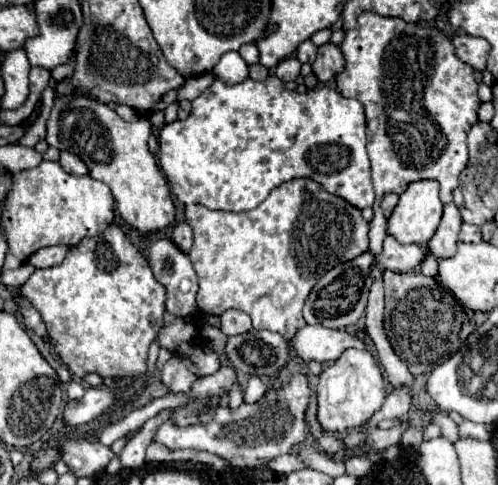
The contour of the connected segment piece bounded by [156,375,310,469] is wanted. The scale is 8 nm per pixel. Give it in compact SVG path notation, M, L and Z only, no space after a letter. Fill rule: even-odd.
M294 375L282 389L266 391L266 395L254 403L242 403L238 409L220 407L216 409L208 425L188 425L176 427L172 421L166 421L156 431L156 441L168 449L202 449L214 455L224 457L234 467L240 469L260 469L264 461L276 455L290 453L294 445L306 441L306 421L304 411L310 401L310 387L304 375Z

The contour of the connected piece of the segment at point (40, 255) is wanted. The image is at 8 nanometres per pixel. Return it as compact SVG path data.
M54 245L54 247L44 247L40 251L36 251L28 263L32 263L34 267L52 267L52 265L60 265L60 261L68 255L68 249L72 247L66 247L66 245Z

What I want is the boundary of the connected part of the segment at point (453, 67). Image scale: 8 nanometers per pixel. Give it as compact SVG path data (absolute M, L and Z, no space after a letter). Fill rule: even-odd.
M366 11L358 17L358 25L356 29L350 29L340 45L342 53L344 53L344 59L346 59L346 67L344 71L336 77L336 85L338 85L338 91L344 95L344 97L354 97L354 99L360 99L366 107L366 135L368 135L368 155L370 155L370 163L372 163L372 181L374 181L374 189L376 189L376 203L374 203L374 219L370 221L370 251L372 253L378 253L382 249L382 241L386 237L386 219L384 219L384 213L380 211L380 197L384 193L404 193L404 189L412 183L412 181L422 181L422 179L434 179L440 183L440 197L442 197L442 203L450 203L452 201L452 191L456 189L458 185L458 175L462 173L462 169L466 167L468 163L468 147L466 147L466 137L472 129L472 125L478 121L476 117L476 105L480 109L480 99L478 99L478 83L474 79L474 69L460 61L454 53L454 47L450 43L450 39L446 35L442 35L436 27L426 27L426 25L420 25L420 23L406 23L398 17L382 17L382 15L376 15L372 11Z

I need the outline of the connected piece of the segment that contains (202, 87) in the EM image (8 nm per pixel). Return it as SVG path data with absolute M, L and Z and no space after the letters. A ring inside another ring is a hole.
M210 73L196 75L186 80L184 87L178 91L177 101L188 99L193 101L200 96L214 81L216 77Z

